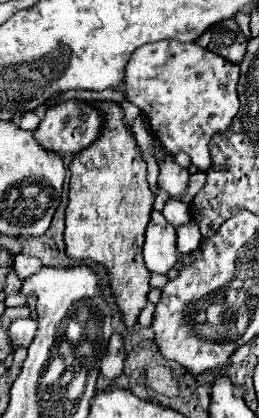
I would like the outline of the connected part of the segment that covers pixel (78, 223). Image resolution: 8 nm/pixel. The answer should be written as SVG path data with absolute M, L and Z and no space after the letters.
M103 102L95 104L105 114L105 128L101 136L83 152L75 154L73 162L69 164L71 180L69 180L69 204L67 204L67 218L65 218L65 252L71 260L87 262L87 264L101 264L109 276L109 288L115 298L117 310L121 312L121 318L125 326L133 326L141 314L141 310L147 304L149 294L149 278L151 272L147 272L141 256L143 240L145 240L145 228L149 224L151 204L153 204L153 192L147 184L147 170L145 162L141 160L141 150L131 134L131 130L123 124L123 110L119 104Z

